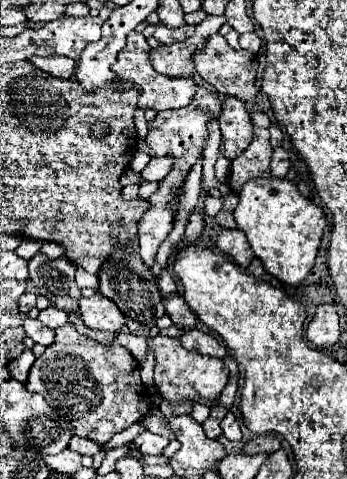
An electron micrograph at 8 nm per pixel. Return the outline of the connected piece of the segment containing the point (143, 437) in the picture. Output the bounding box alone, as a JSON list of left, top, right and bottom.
[135,430,169,456]

